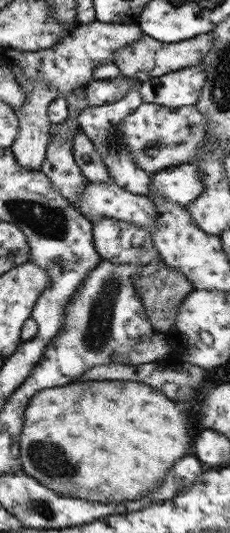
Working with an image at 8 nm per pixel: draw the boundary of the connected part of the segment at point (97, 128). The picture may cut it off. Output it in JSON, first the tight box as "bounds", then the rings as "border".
{"bounds":[77,88,151,196],"border":[[[130,88],[129,92],[123,98],[120,98],[114,103],[84,108],[78,114],[77,122],[83,130],[83,133],[86,134],[95,145],[96,151],[98,151],[99,156],[113,177],[113,182],[127,189],[130,193],[146,196],[149,193],[151,174],[142,168],[138,168],[138,166],[134,164],[129,149],[120,146],[119,143],[117,143],[117,137],[115,137],[115,131],[119,123],[125,120],[125,117],[130,115],[139,105],[142,105],[142,102],[139,90]]]}

